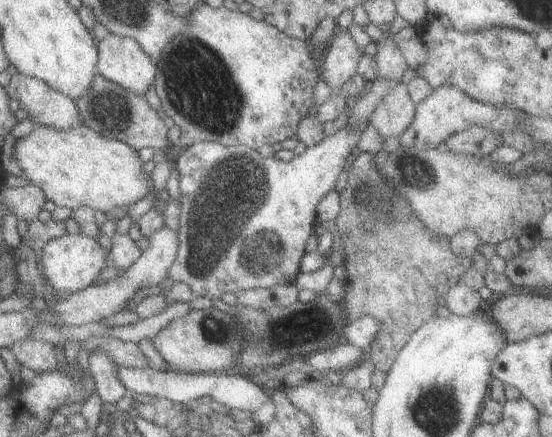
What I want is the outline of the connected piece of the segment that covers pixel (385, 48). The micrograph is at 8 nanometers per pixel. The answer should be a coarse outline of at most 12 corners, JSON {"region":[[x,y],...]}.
{"region":[[389,34],[375,43],[376,79],[399,81],[407,64]]}

